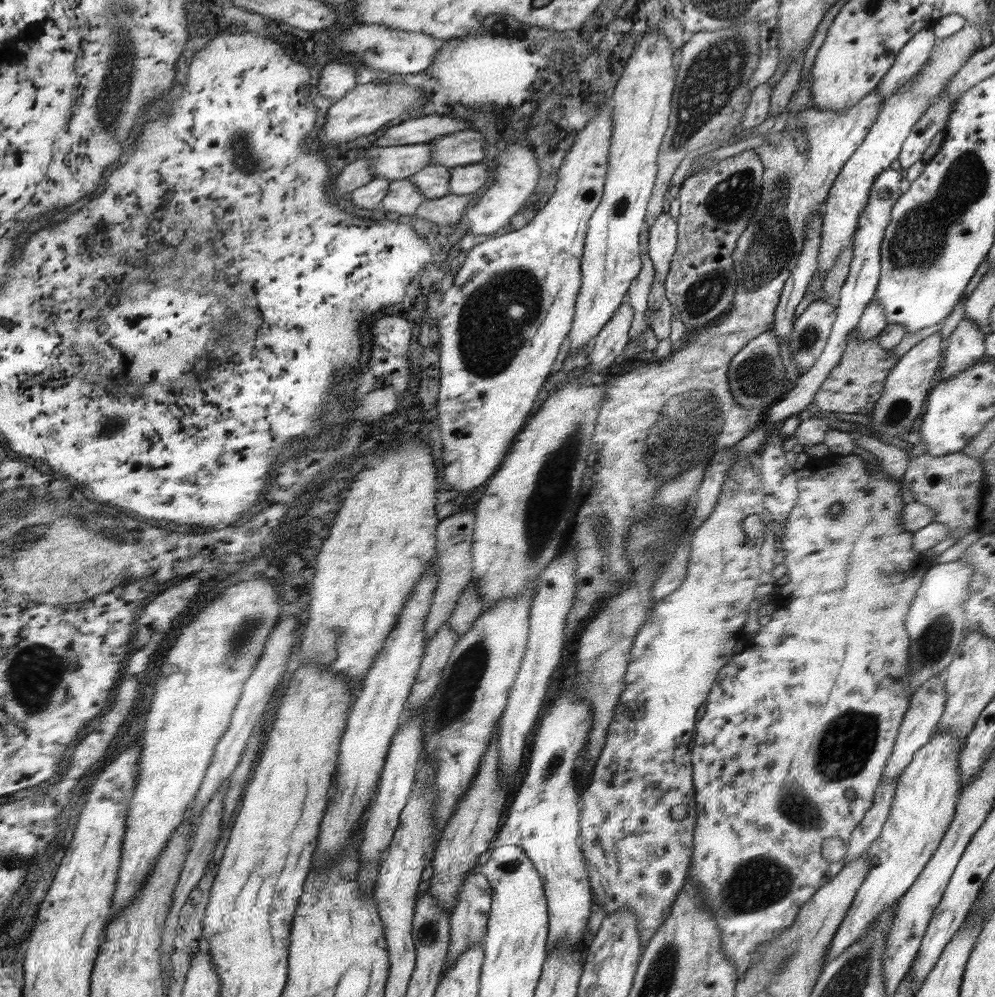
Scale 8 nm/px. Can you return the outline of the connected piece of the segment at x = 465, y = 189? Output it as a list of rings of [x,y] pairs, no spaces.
[[[482,163],[467,164],[466,166],[455,166],[449,170],[450,193],[458,196],[474,194],[478,188],[486,187],[486,181],[490,180],[490,172]]]

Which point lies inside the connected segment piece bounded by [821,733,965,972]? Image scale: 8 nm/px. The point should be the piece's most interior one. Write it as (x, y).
(927, 791)

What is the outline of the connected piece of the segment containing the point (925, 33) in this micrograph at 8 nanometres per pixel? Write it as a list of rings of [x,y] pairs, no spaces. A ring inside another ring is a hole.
[[[931,26],[918,31],[909,40],[909,43],[897,55],[896,62],[890,67],[888,74],[879,84],[878,90],[881,99],[894,94],[904,83],[909,83],[918,72],[921,72],[921,68],[933,54],[935,42],[936,33]]]

